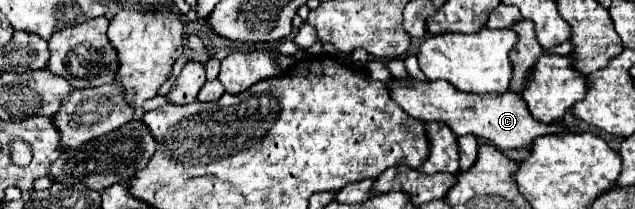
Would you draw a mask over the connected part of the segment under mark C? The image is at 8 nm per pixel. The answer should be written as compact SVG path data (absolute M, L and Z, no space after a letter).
M391 77L385 81L385 87L389 89L391 99L413 119L421 121L439 121L445 123L455 135L475 135L491 141L499 149L531 149L533 141L541 135L549 133L561 133L563 127L555 123L539 123L529 113L525 101L519 97L519 93L507 91L503 95L475 95L465 93L449 85L449 81L419 81L419 79L395 79Z

